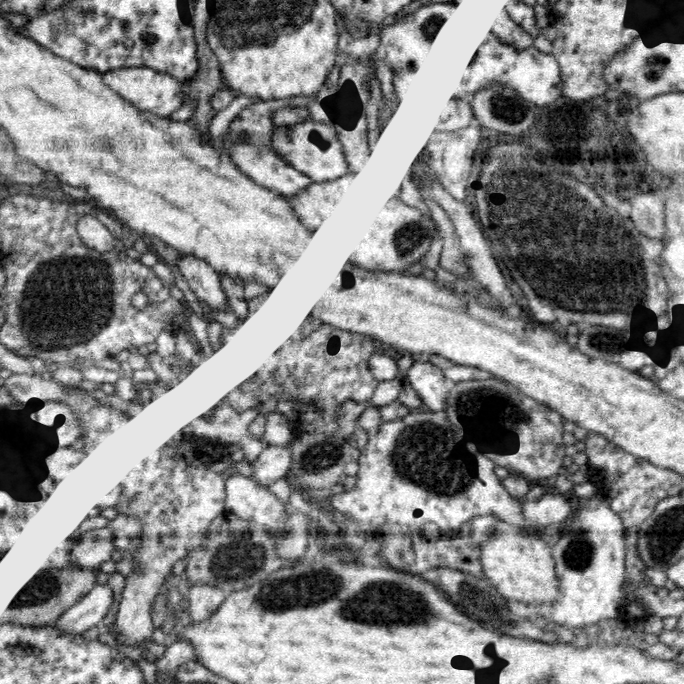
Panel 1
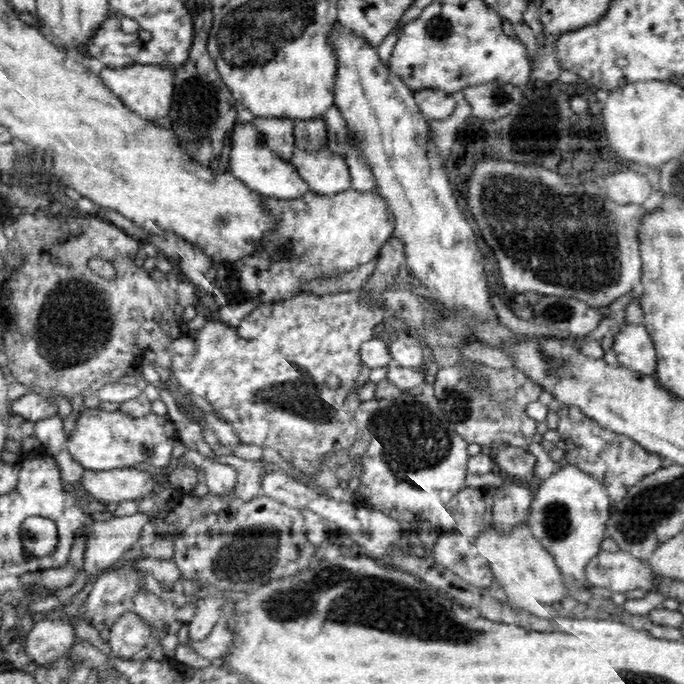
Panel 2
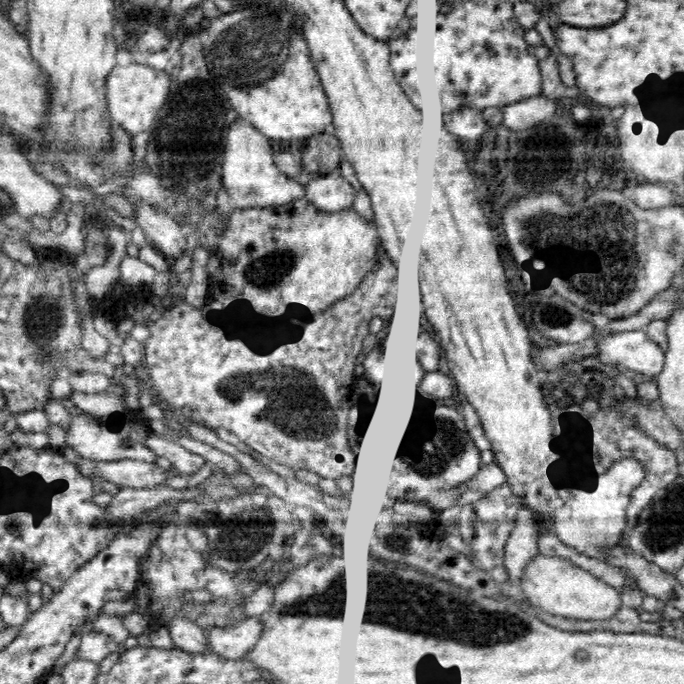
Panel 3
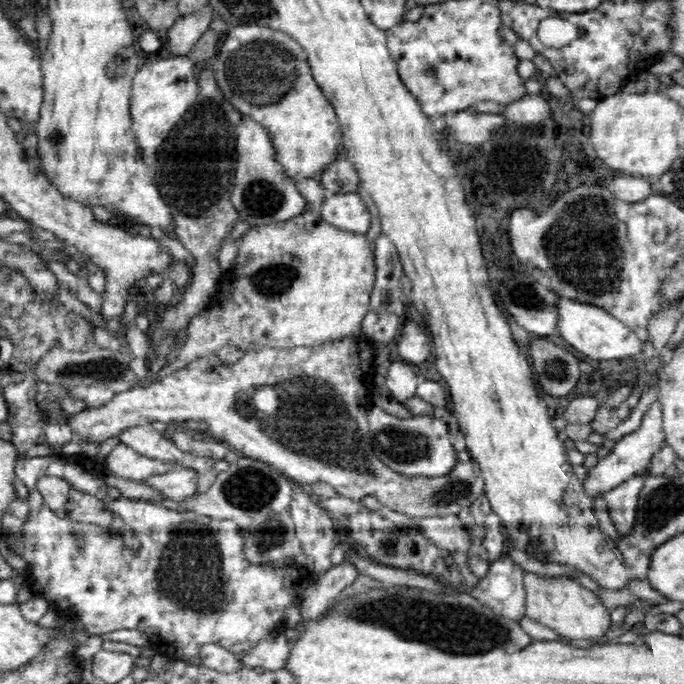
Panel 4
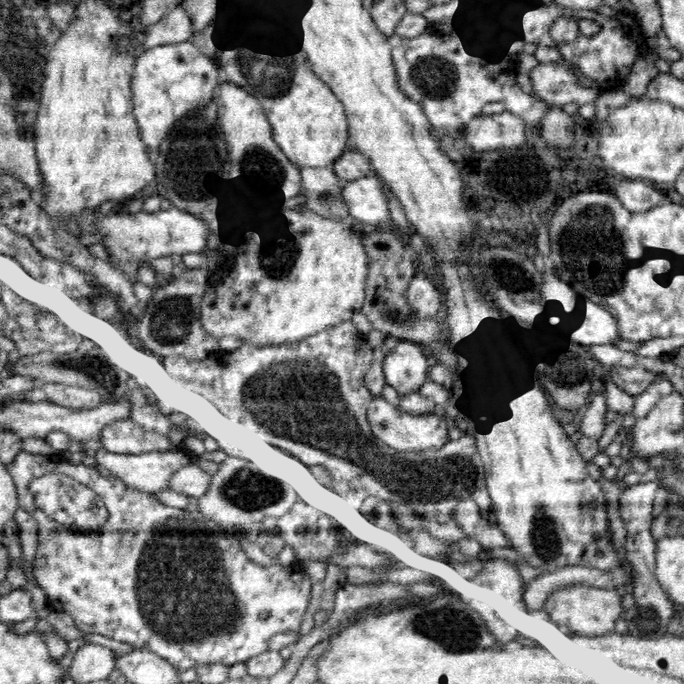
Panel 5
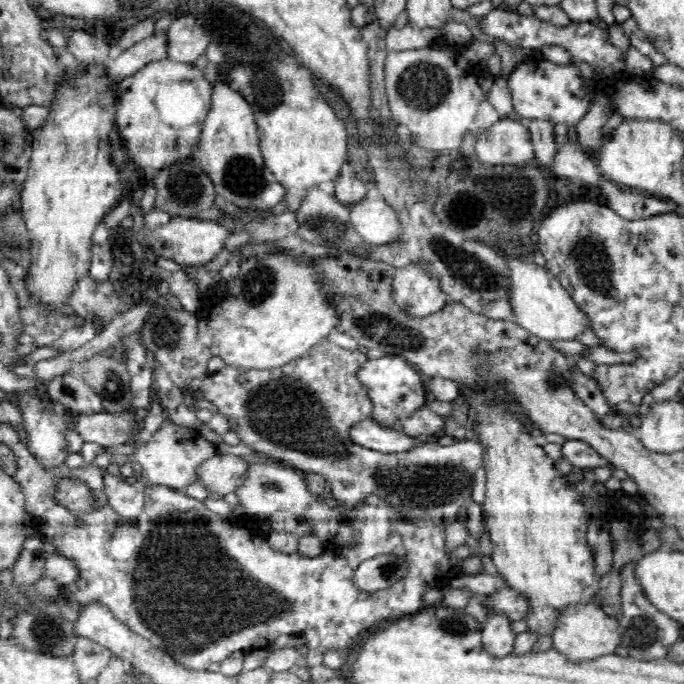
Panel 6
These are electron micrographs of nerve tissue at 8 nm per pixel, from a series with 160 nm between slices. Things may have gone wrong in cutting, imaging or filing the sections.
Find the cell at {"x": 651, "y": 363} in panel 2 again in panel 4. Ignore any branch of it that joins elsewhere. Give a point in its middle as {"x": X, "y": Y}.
{"x": 591, "y": 330}

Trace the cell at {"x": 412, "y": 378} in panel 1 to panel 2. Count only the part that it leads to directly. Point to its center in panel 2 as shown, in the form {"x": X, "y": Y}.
{"x": 406, "y": 352}

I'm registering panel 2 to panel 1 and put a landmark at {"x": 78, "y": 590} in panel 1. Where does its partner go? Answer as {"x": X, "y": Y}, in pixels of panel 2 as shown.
{"x": 75, "y": 589}

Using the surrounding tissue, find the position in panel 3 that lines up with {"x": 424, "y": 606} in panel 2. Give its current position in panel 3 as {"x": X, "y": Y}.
{"x": 429, "y": 600}

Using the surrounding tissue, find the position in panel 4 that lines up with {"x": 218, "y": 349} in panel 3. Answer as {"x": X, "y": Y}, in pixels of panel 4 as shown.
{"x": 233, "y": 358}

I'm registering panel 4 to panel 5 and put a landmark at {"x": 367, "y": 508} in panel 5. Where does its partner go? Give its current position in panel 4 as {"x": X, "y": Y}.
{"x": 367, "y": 522}

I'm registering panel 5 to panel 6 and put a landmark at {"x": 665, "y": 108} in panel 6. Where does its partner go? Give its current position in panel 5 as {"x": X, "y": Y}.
{"x": 671, "y": 98}

